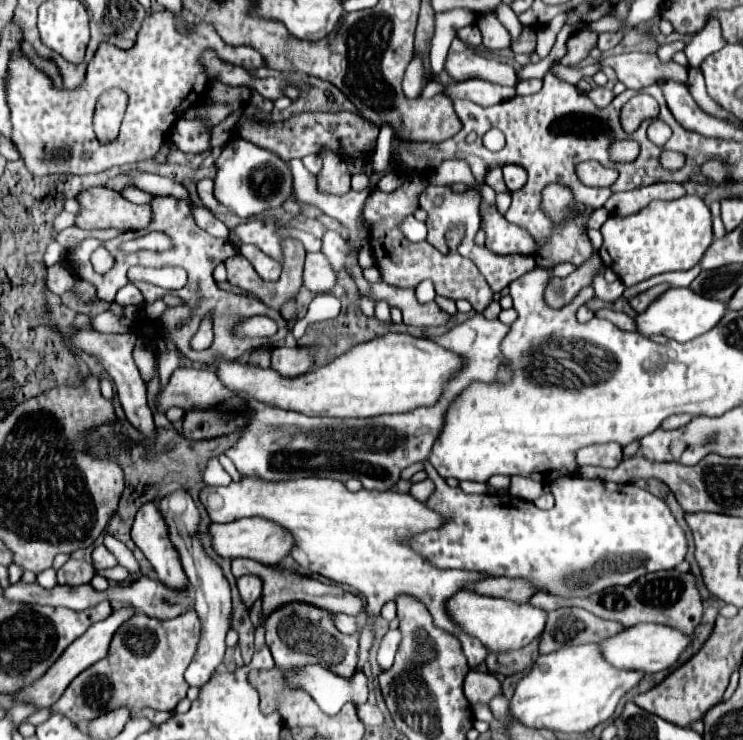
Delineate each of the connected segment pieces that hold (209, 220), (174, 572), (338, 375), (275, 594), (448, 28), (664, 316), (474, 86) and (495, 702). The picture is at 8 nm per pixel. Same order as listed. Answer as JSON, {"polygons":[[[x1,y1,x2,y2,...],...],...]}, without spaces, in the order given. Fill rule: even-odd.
{"polygons":[[[191,204,191,208,193,208,195,224,201,226,205,232,209,232,209,234,213,234,213,236,225,236,225,234,229,234,227,226,225,226,221,220,217,220,207,208,197,208,197,206,193,206,193,204]],[[147,502,139,508,137,520,131,528,131,538,153,564,159,580,165,584,189,584,183,576,179,556,175,556,175,550,167,540,167,526,163,524,163,518,153,502]],[[387,334,367,344,359,344,331,364,297,378,281,378,271,372,271,368,261,370,239,362,217,360,217,364,219,378,231,392,251,394,259,402,307,416,373,418,381,414,411,412,421,406,435,406,443,394,443,386,457,378,467,360,433,340,413,338,409,334]],[[235,558,231,568,233,568,235,576,257,574,263,578,263,622,255,630,255,648,259,648,265,642,265,618,289,602,305,602,305,604,317,606,317,608,327,610,327,612,343,612,349,616,355,616,363,610,363,600,357,594,351,594,349,590,337,588,337,584,321,584,315,578,301,576,301,574,295,574,291,570,271,570,271,568,265,568,263,564,255,562,255,560,249,560,249,558]],[[455,8,447,14,437,14,435,16,435,36,431,42,430,51,430,78,436,79,443,71,445,56,449,52,451,40,455,38,455,32,463,26,475,24,475,12,465,10,465,8]],[[669,288,647,308,647,312,639,314,635,318,635,322,637,322,639,334,643,334,643,336,663,334,671,340,687,342,687,340,693,340,693,338,709,332,711,328,715,328,725,314,727,314,727,302,701,296,701,294,693,292,691,288]],[[465,80,445,88,445,94,451,98,467,98,479,106,493,106,517,96,515,86,491,84,487,80]],[[503,694,495,696,495,698,491,700,489,708,491,708,491,712,493,712,495,718,499,718,499,720,503,720,503,722,507,720,507,716,509,716,509,700,507,700]]]}

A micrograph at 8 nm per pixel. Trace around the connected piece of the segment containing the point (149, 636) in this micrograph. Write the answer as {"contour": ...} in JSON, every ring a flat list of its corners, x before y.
{"contour":[[193,608,169,622,135,614,113,636,107,654,109,658,103,658,81,672,55,702,55,706,51,706,51,714,59,712,67,716,73,724,79,724,117,708,131,710,131,718,137,718,143,708,175,710,177,702,183,700,189,690,183,672,197,652,199,636,201,622]]}

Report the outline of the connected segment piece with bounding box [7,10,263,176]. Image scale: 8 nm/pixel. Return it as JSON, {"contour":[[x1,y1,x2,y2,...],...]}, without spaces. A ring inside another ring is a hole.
{"contour":[[169,10,145,16,143,26,141,26,139,36,137,36,137,42,131,50,119,50,111,44,101,44,95,58,89,62,85,82,77,90,71,90,71,92,55,88,51,84,51,80,43,72,39,72,33,64,29,64,29,60,25,56,9,62,7,102,11,108,11,122,13,122,11,140,15,142,17,150,21,152,21,158,23,158,25,166,29,168,29,172,35,176,45,176,45,174,77,174,77,176,83,176,83,174,99,174,99,172,113,168,113,166,123,166,123,164,131,164,137,160,153,158,163,148,167,132,171,130,175,120,179,120,187,108,201,106,195,102,203,102,207,98,209,78,207,78,207,68,201,62,201,54,205,50,213,50,219,60,223,60,227,64,237,64,241,68,263,66,263,60,261,60,259,52,255,52,255,48,227,46,209,24,195,26,193,34,189,34,189,36,179,34,175,30,175,16],[111,88,119,88,119,90,127,92,129,104,127,104,127,110,123,116,119,136,111,142,101,142,93,130,93,114,95,114,97,98]]}

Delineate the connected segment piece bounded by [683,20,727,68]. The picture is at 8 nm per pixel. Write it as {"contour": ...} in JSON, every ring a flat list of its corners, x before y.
{"contour":[[709,20,707,26,703,30,699,30,695,36,691,36,687,42,685,42,685,56,689,60,689,66,693,68,699,68,701,62,713,54,713,52,719,52,723,46,725,46,725,38,721,34,721,28,719,28,719,22,717,20]]}

